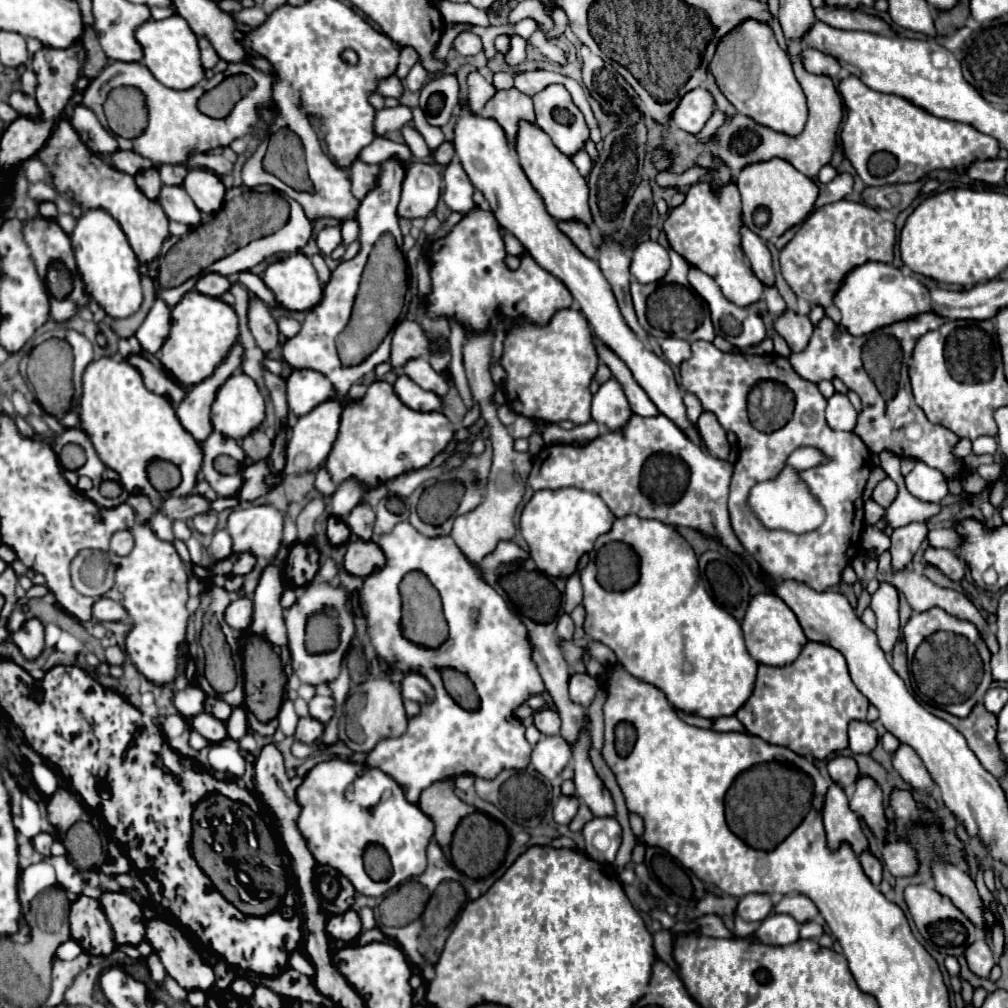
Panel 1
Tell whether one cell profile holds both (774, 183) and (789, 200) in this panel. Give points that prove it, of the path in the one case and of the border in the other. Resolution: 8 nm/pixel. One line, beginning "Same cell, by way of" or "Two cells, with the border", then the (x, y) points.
Same cell, by way of (780, 192)

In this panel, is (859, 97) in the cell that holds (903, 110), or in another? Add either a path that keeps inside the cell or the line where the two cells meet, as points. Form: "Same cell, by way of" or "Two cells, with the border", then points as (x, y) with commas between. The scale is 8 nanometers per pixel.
Same cell, by way of (873, 111)

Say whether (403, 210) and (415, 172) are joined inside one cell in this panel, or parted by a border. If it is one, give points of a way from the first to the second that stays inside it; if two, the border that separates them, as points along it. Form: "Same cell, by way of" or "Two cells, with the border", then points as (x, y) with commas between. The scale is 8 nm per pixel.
Same cell, by way of (411, 191)

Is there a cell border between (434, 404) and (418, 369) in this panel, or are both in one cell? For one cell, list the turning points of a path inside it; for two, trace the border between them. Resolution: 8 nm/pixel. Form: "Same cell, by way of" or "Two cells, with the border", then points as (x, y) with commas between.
Two cells, with the border (402, 374), (408, 375), (422, 389), (432, 391), (432, 393), (443, 399)

